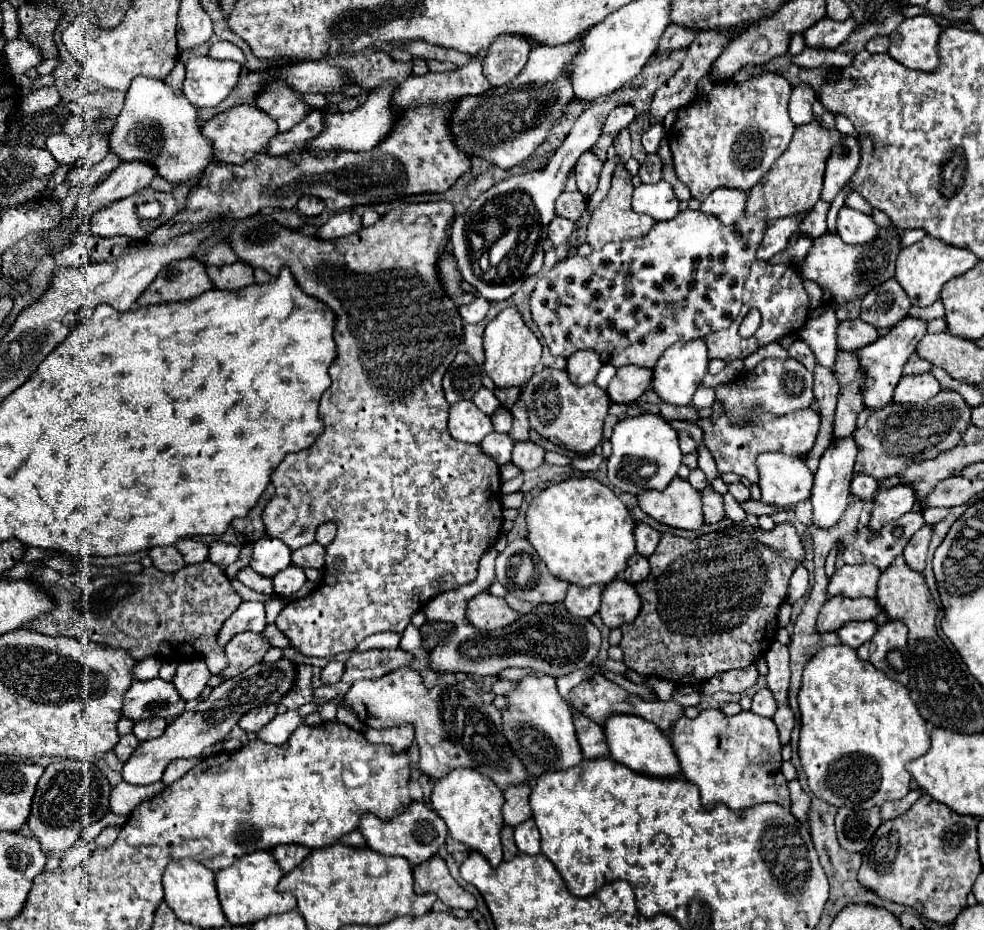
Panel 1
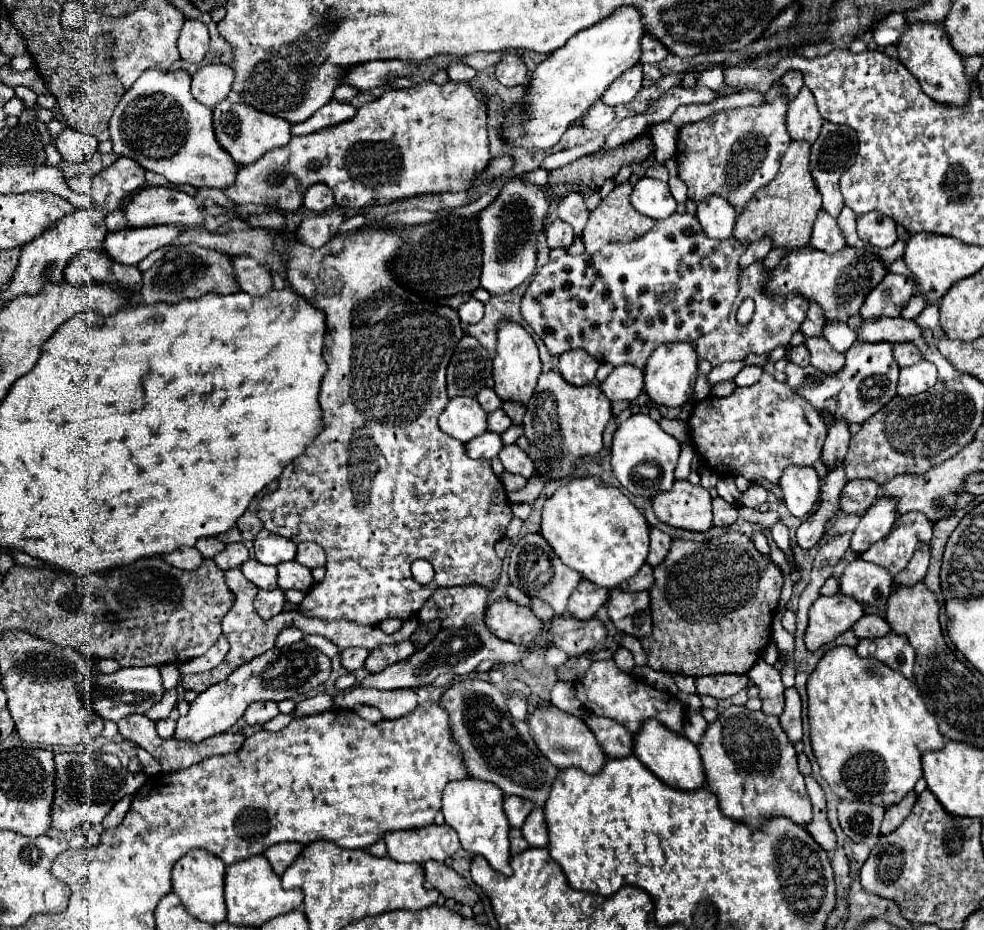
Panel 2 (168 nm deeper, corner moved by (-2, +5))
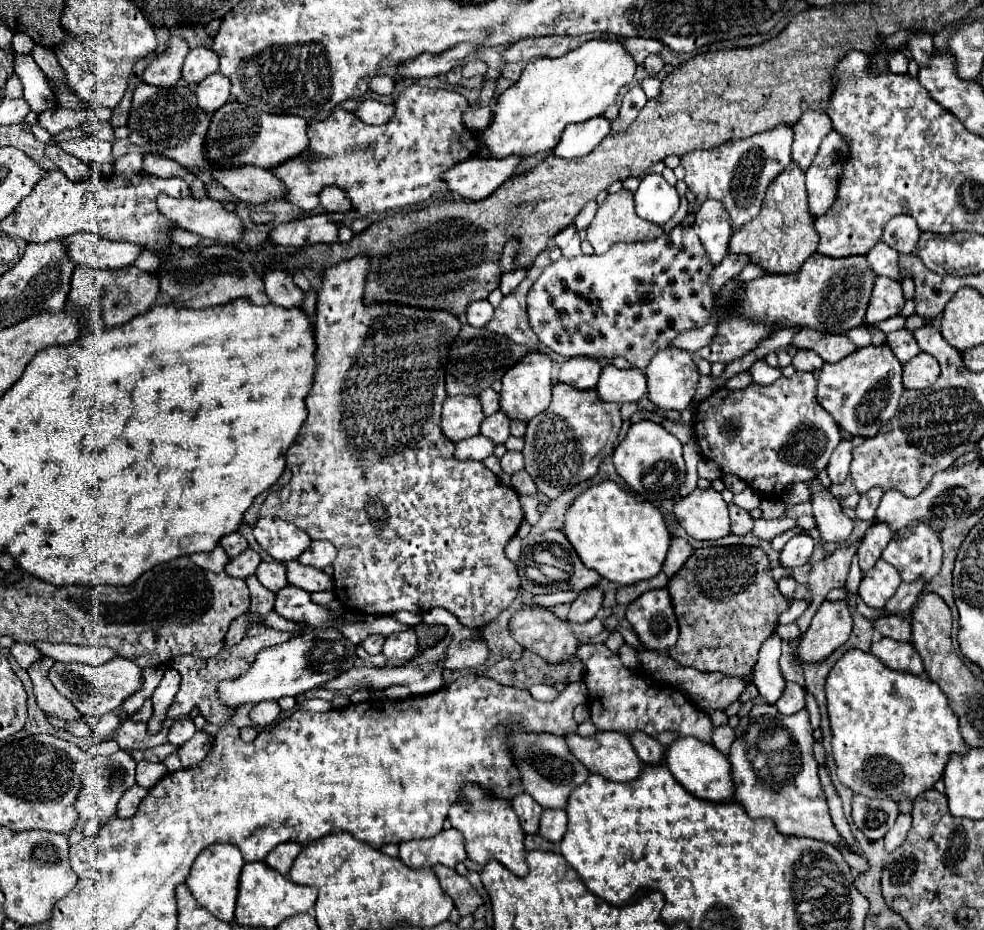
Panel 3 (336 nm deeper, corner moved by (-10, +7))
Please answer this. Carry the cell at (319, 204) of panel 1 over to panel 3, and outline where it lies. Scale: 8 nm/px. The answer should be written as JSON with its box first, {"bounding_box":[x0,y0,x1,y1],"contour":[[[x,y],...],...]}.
{"bounding_box":[320,187,352,213],"contour":[[[326,187],[320,193],[320,205],[326,209],[326,213],[348,213],[348,211],[352,211],[352,203],[350,203],[348,195],[336,187]]]}

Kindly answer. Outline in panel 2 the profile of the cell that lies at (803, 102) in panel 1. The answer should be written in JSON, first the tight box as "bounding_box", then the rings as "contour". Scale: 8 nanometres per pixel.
{"bounding_box":[788,87,822,143],"contour":[[[802,87],[800,93],[796,95],[794,101],[790,101],[788,107],[788,133],[790,137],[796,139],[806,139],[810,143],[816,141],[816,135],[820,133],[822,127],[822,117],[818,113],[816,101],[812,91],[808,91],[808,87]]]}

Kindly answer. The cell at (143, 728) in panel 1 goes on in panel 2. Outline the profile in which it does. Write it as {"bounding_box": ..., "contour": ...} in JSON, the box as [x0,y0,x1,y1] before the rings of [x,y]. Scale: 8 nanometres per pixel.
{"bounding_box":[156,719,176,739],"contour":[[[160,719],[160,721],[156,721],[156,731],[158,731],[158,735],[162,739],[170,739],[174,729],[176,729],[176,721],[172,721],[172,719]]]}

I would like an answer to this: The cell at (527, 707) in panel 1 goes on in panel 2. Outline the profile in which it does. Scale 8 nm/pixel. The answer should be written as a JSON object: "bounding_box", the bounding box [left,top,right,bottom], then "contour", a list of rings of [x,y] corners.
{"bounding_box":[530,703,606,773],"contour":[[[552,703],[538,707],[530,715],[530,735],[536,743],[536,747],[540,749],[540,753],[558,769],[580,767],[586,773],[598,773],[602,763],[606,761],[606,755],[600,749],[594,733],[588,729],[588,725],[580,717],[574,717],[566,711],[560,711]]]}

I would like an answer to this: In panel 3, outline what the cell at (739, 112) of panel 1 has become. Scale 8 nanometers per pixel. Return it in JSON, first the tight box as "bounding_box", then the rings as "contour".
{"bounding_box":[680,125,792,231],"contour":[[[778,125],[772,131],[756,133],[740,141],[728,141],[714,149],[696,149],[680,157],[680,165],[686,169],[686,185],[696,193],[698,201],[716,199],[730,213],[732,231],[738,231],[740,225],[746,225],[760,213],[764,193],[768,185],[790,165],[792,155],[792,129],[788,125]]]}

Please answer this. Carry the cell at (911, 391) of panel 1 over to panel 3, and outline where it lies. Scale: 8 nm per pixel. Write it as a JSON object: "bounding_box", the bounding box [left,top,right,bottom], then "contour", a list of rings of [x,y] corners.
{"bounding_box":[902,353,938,389],"contour":[[[918,353],[910,363],[904,365],[902,383],[906,389],[928,389],[936,383],[938,373],[938,361],[928,353]]]}

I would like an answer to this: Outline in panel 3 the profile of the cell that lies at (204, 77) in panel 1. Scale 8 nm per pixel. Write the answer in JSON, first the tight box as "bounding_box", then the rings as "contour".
{"bounding_box":[196,73,230,113],"contour":[[[214,73],[208,75],[202,83],[198,83],[196,87],[196,99],[200,109],[204,109],[206,113],[214,113],[216,109],[220,109],[230,97],[230,81],[228,77],[224,77],[222,73]]]}

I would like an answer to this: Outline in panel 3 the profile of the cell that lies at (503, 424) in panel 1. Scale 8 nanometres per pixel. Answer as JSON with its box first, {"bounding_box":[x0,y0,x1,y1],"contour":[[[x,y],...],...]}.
{"bounding_box":[480,413,510,445],"contour":[[[494,413],[494,415],[488,415],[482,425],[480,425],[480,433],[484,437],[488,437],[492,443],[500,445],[500,443],[506,443],[506,439],[510,437],[510,421],[508,417],[504,417],[504,413]]]}

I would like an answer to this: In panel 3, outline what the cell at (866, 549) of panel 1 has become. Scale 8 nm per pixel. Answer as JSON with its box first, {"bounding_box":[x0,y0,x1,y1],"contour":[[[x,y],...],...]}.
{"bounding_box":[882,525,942,583],"contour":[[[914,525],[888,543],[882,559],[894,565],[906,583],[916,579],[930,583],[942,567],[940,537],[928,525]]]}

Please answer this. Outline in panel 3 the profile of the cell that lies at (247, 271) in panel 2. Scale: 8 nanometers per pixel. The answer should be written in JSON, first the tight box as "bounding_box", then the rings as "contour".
{"bounding_box":[264,269,304,307],"contour":[[[270,269],[264,273],[264,285],[266,285],[266,295],[274,305],[280,307],[302,307],[304,303],[304,291],[294,285],[292,277],[280,269]]]}

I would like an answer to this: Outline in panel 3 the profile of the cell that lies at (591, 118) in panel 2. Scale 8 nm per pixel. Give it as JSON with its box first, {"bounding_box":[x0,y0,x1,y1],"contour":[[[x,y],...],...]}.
{"bounding_box":[554,117,610,159],"contour":[[[594,117],[592,121],[572,123],[564,129],[560,145],[556,145],[554,155],[564,159],[584,157],[598,147],[598,143],[610,133],[610,123],[604,117]]]}

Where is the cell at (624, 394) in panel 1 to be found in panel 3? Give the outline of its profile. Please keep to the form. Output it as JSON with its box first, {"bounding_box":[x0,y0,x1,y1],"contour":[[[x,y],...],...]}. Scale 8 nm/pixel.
{"bounding_box":[596,365,646,403],"contour":[[[604,365],[596,391],[606,403],[632,403],[646,395],[646,377],[640,369],[618,369],[614,365]]]}

